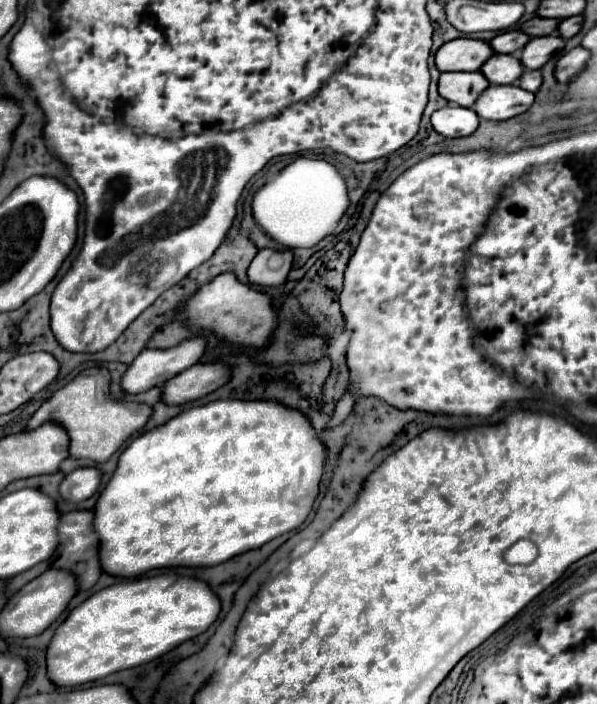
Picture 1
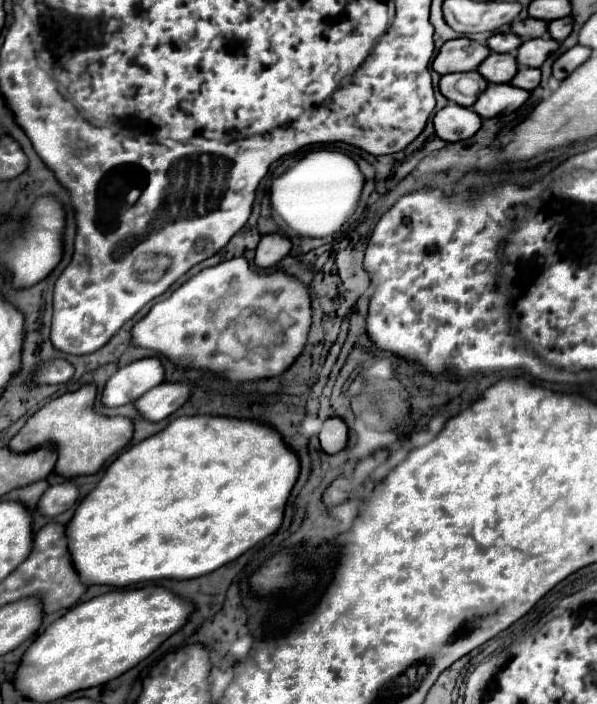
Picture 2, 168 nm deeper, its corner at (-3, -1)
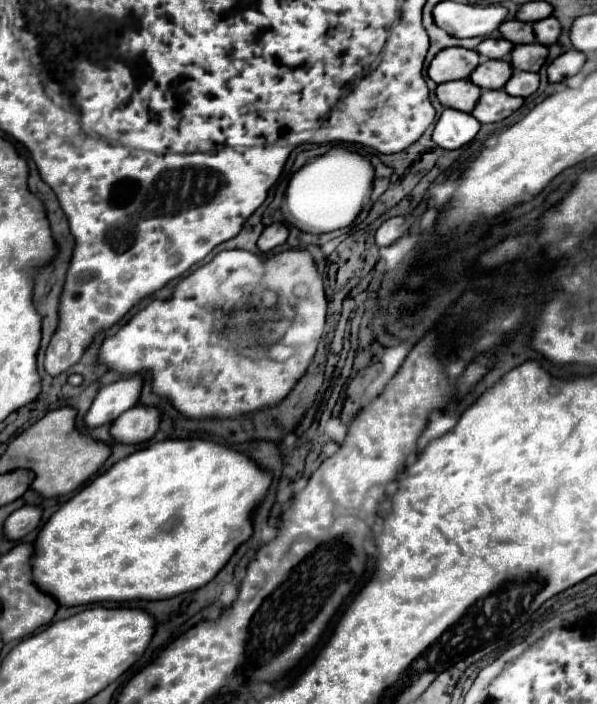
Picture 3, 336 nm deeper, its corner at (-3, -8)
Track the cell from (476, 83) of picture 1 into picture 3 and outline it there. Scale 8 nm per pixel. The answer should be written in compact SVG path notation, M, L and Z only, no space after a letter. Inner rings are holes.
M455 80L455 82L445 82L437 86L437 100L445 108L461 110L461 112L471 112L479 100L481 88L475 86L471 80Z

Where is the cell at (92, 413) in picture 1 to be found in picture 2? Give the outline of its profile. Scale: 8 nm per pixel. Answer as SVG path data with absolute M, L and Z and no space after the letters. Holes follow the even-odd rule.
M87 383L77 391L53 399L51 403L41 407L33 417L29 417L23 429L9 441L9 449L21 453L21 451L31 451L35 447L41 447L47 441L53 441L59 445L59 459L55 465L55 471L59 475L77 477L77 475L97 473L109 457L113 457L131 441L133 421L127 417L97 415L93 409L95 397L97 397L97 385Z

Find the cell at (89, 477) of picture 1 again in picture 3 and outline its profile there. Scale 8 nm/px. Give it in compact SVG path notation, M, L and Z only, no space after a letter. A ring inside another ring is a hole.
M23 506L15 510L3 524L3 536L7 540L21 540L29 532L33 532L39 526L41 520L41 510L35 506Z

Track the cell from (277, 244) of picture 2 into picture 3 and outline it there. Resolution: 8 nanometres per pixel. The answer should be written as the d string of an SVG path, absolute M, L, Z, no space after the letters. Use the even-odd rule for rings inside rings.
M273 222L273 224L265 226L263 234L261 234L259 240L257 240L257 248L259 248L261 252L269 252L269 250L277 248L279 244L283 244L283 242L287 240L287 234L289 234L287 224Z

